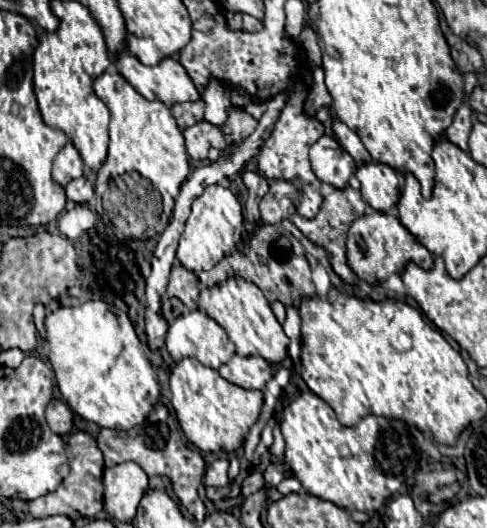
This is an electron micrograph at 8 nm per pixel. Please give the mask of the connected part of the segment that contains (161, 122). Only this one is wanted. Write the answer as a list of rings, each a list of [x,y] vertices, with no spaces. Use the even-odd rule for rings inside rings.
[[[108,70],[98,76],[94,92],[110,110],[108,156],[96,172],[98,212],[110,216],[112,224],[126,236],[152,238],[166,228],[180,186],[190,172],[184,136],[164,102],[146,100],[118,72]]]

